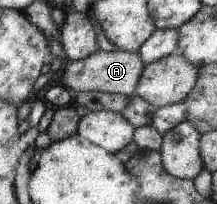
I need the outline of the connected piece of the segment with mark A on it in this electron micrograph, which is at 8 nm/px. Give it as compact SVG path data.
M103 51L91 54L90 57L71 61L64 69L62 82L73 94L80 91L101 91L104 93L117 93L125 96L133 96L142 81L143 71L146 69L146 62L142 54L137 51Z

